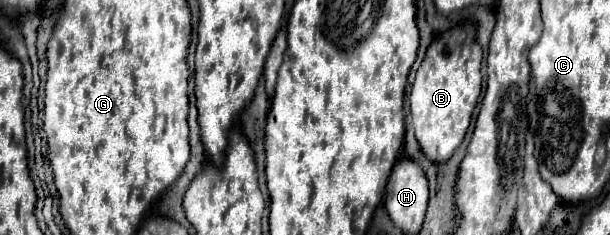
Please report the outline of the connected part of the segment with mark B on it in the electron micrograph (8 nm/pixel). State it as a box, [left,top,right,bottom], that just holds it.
[409,22,481,162]

